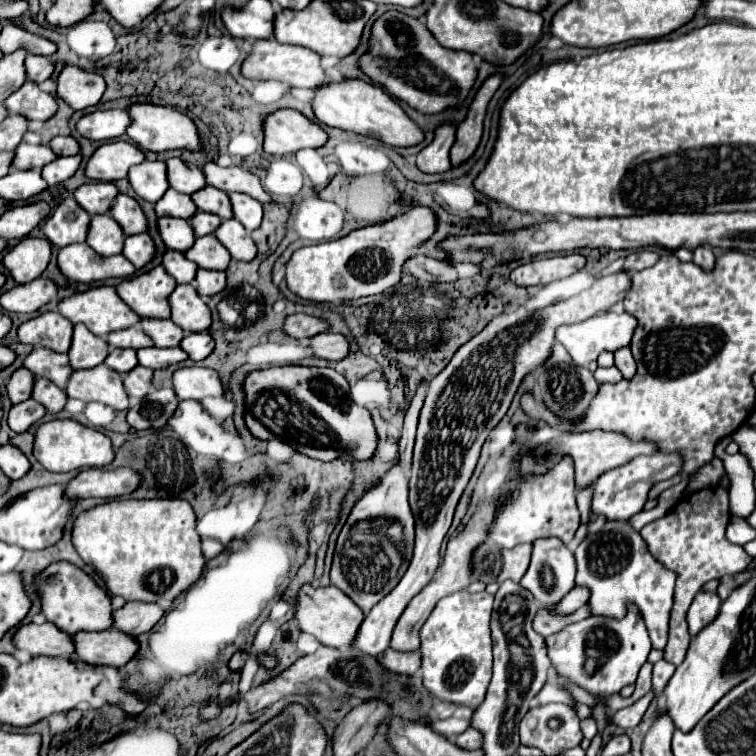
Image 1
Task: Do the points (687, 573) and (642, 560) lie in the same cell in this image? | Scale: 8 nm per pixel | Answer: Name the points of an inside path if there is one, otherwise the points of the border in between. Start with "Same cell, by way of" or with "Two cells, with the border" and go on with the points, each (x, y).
Two cells, with the border (640, 531), (652, 556), (658, 562), (665, 564), (667, 569), (677, 574), (673, 593), (673, 608), (669, 617), (669, 636), (666, 647), (663, 649)

